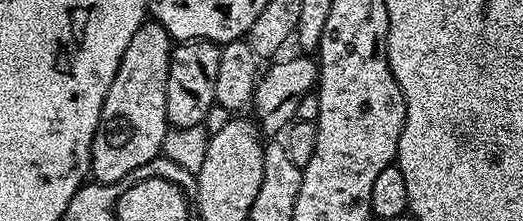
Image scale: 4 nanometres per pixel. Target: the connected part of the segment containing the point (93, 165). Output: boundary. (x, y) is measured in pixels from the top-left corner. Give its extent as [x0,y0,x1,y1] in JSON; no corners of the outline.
[89,18,174,183]

